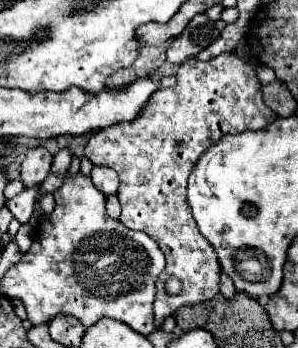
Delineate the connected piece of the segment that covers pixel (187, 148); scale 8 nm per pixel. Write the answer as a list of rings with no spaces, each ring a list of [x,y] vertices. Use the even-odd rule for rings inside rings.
[[[221,53],[209,61],[189,59],[177,71],[177,85],[171,89],[159,89],[151,95],[145,109],[133,121],[121,121],[107,129],[95,131],[89,137],[85,147],[85,157],[93,161],[93,165],[105,165],[119,173],[119,201],[121,201],[121,217],[119,221],[129,227],[147,233],[157,241],[167,259],[167,269],[157,279],[157,299],[155,299],[155,327],[171,315],[181,305],[195,305],[207,299],[213,299],[219,293],[219,275],[221,267],[217,261],[217,253],[211,243],[201,235],[197,221],[191,215],[191,207],[187,203],[187,177],[193,171],[201,153],[215,143],[225,133],[243,133],[249,129],[265,129],[273,123],[277,115],[263,105],[261,99],[261,83],[255,75],[255,67],[239,59],[235,53]],[[169,277],[177,277],[183,285],[179,295],[169,295],[165,291],[165,281]]]

